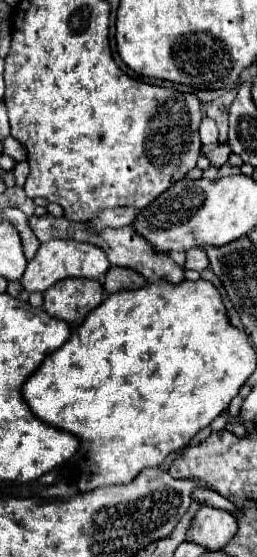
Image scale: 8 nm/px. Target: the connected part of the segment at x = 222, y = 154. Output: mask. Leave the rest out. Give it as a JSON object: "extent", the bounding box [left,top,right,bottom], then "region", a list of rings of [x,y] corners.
{"extent":[207,143,231,167],"region":[[[219,143],[213,151],[207,153],[207,157],[211,159],[211,163],[213,163],[215,167],[225,165],[225,161],[227,161],[229,155],[231,155],[231,147],[229,147],[229,143]]]}

